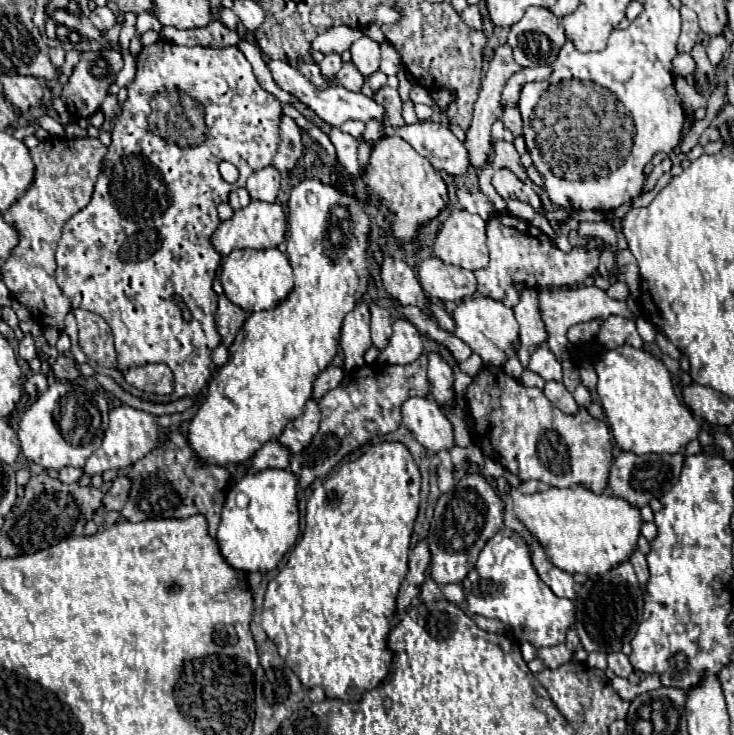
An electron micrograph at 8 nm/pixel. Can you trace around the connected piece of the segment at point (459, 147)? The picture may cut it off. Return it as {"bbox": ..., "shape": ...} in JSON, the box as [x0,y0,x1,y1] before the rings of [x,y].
{"bbox":[386,122,468,176],"shape":[[[418,122],[402,128],[386,128],[386,134],[398,134],[416,152],[432,162],[434,168],[446,170],[452,176],[460,176],[468,170],[468,152],[464,144],[438,122]]]}

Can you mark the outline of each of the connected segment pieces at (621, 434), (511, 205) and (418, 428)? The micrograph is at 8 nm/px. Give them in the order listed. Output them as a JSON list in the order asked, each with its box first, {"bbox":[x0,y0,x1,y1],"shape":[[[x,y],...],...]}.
[{"bbox":[596,344,698,454],"shape":[[[628,344],[604,352],[596,360],[598,396],[608,418],[614,442],[624,452],[640,454],[676,454],[698,436],[698,422],[674,394],[670,372],[648,352]]]},{"bbox":[508,200,536,222],"shape":[[[508,200],[508,212],[510,212],[510,216],[516,216],[516,218],[528,220],[528,222],[532,222],[536,216],[532,206],[526,202],[520,202],[520,200]]]},{"bbox":[402,396,454,452],"shape":[[[414,396],[402,404],[402,424],[414,434],[414,438],[428,450],[438,452],[454,446],[452,426],[444,416],[444,410],[432,400],[432,396]]]}]

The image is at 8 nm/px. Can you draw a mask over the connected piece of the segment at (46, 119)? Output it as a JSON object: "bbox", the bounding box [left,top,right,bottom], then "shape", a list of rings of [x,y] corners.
{"bbox":[40,116,66,138],"shape":[[[42,116],[42,118],[40,118],[40,126],[42,126],[50,136],[56,136],[56,138],[66,136],[64,126],[62,126],[60,122],[56,122],[54,118],[50,118],[50,116]]]}

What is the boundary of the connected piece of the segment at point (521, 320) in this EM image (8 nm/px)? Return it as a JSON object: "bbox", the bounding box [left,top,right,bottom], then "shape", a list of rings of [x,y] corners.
{"bbox":[514,288,546,366],"shape":[[[522,288],[520,290],[520,302],[514,308],[516,320],[520,324],[520,350],[518,350],[518,358],[522,362],[522,366],[528,364],[530,354],[546,340],[546,330],[544,324],[540,320],[540,312],[538,312],[538,302],[536,302],[538,290],[534,288]]]}

